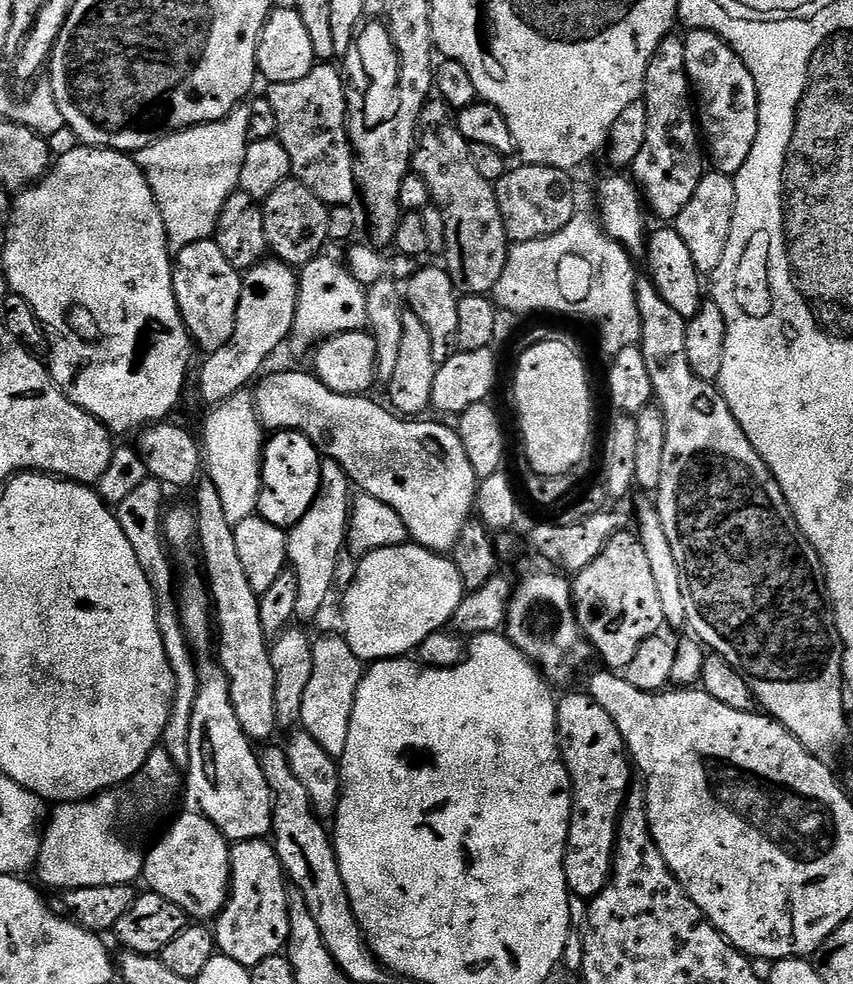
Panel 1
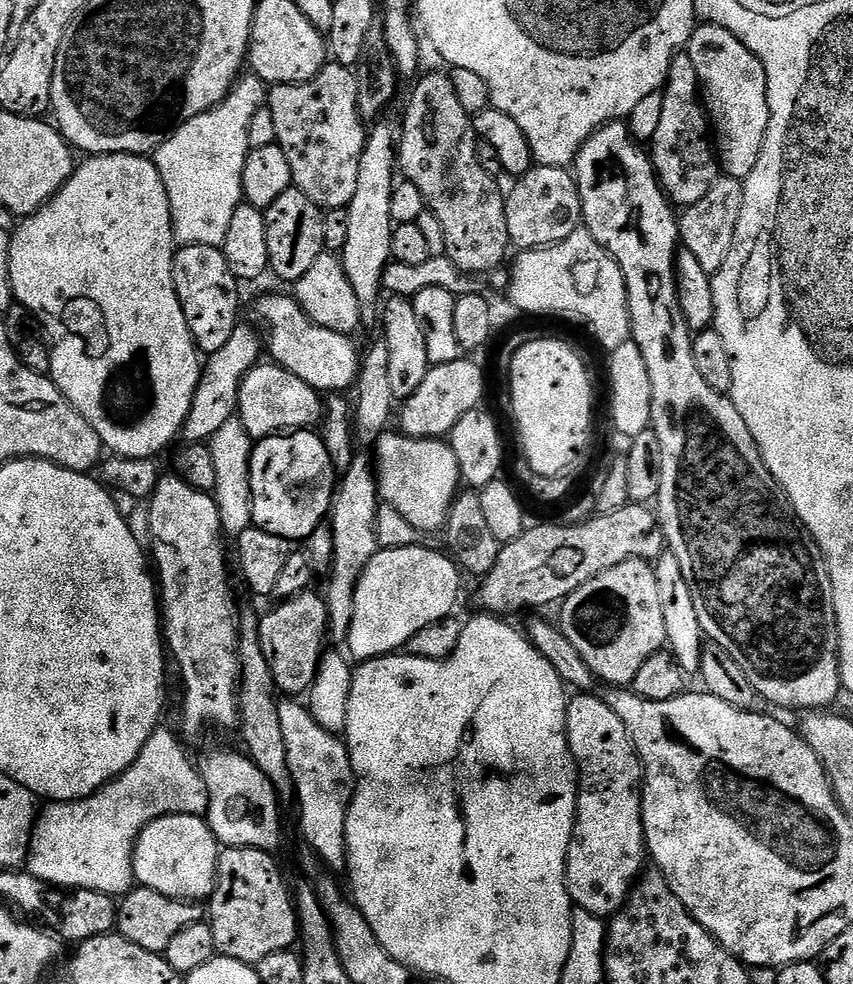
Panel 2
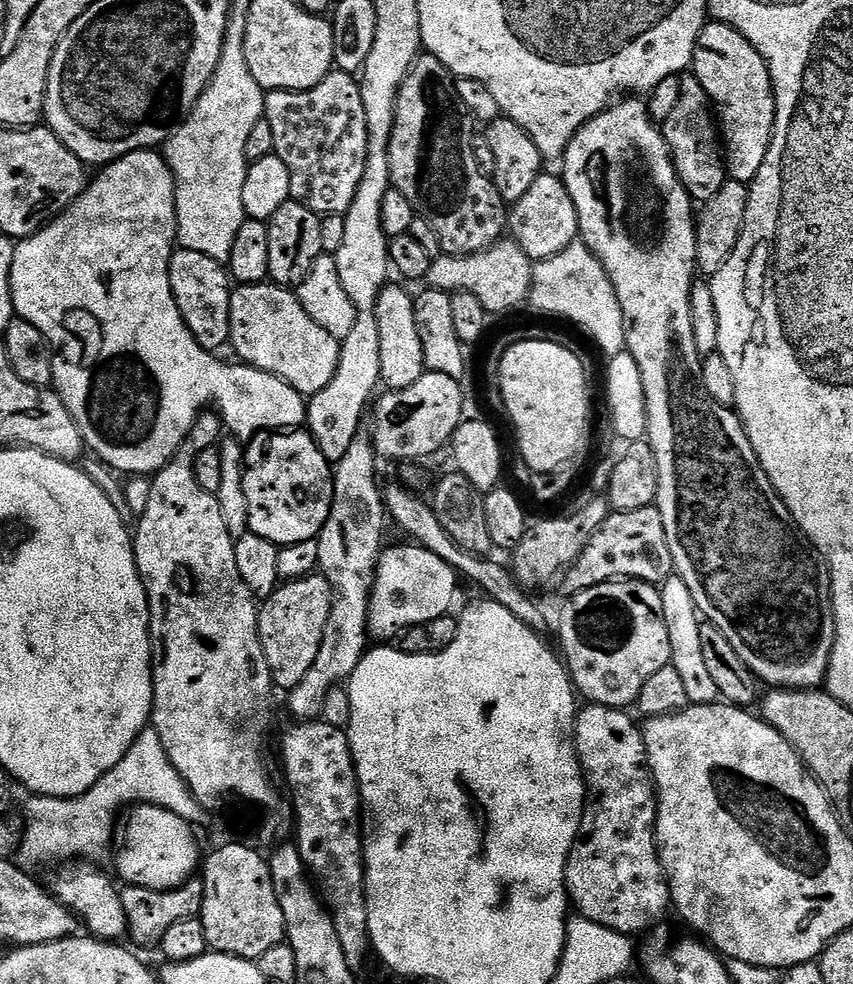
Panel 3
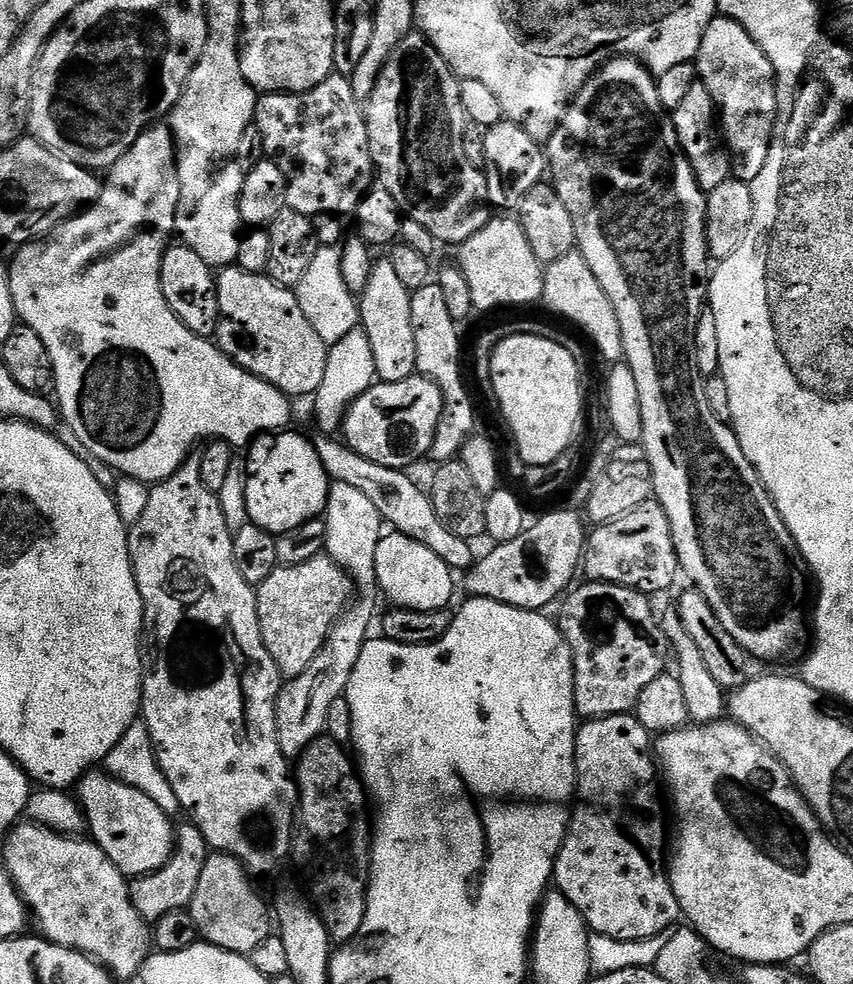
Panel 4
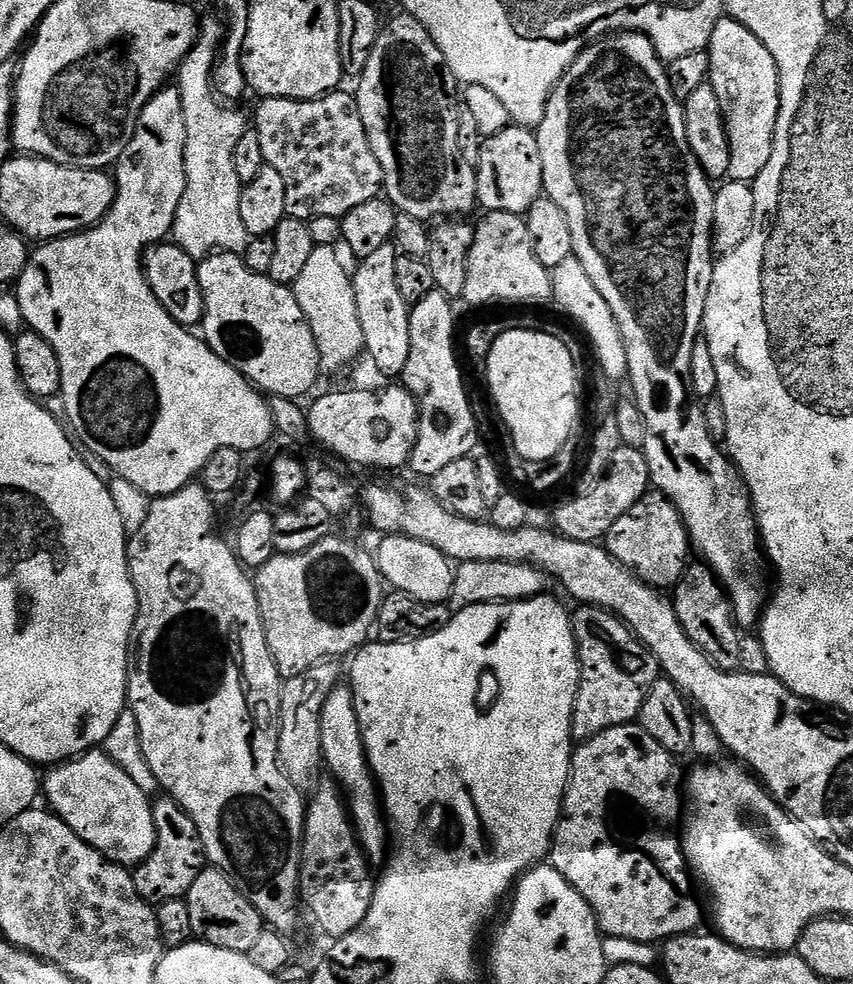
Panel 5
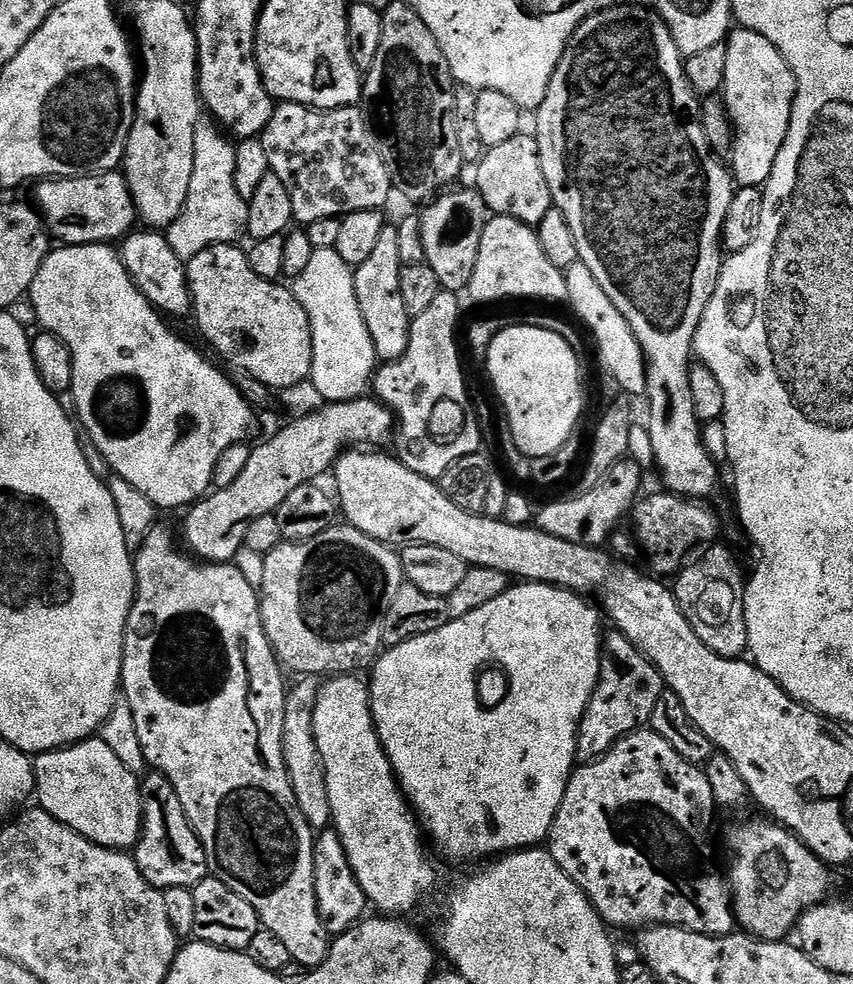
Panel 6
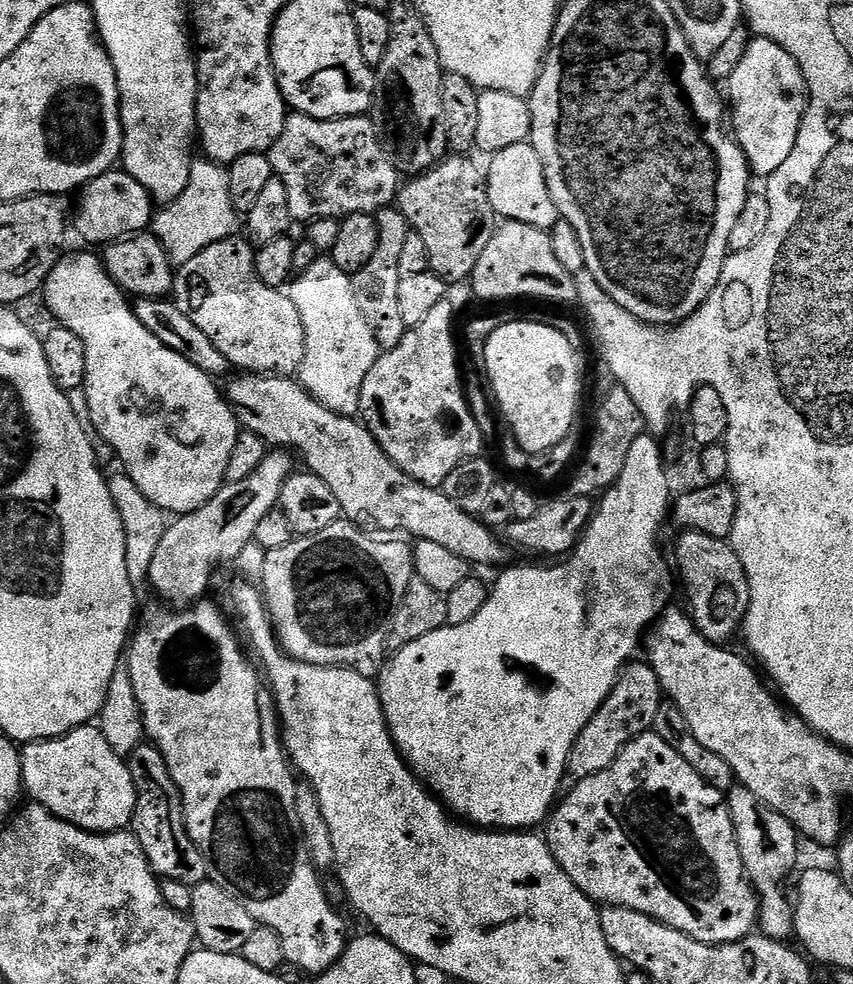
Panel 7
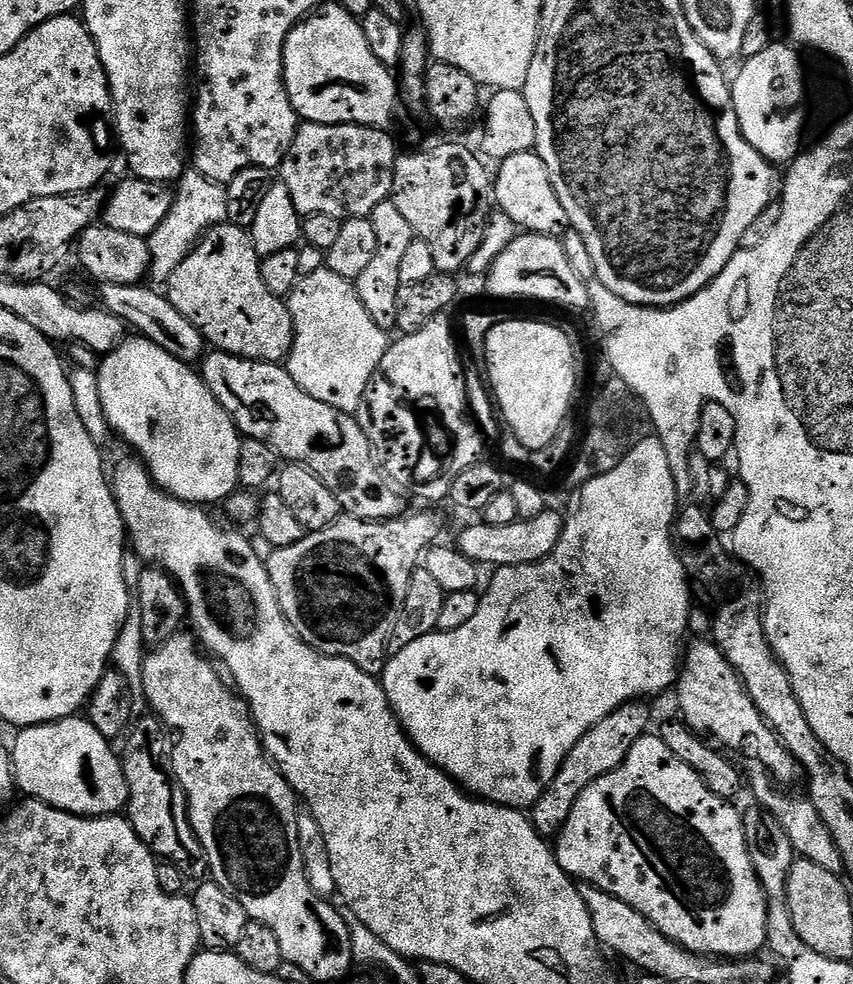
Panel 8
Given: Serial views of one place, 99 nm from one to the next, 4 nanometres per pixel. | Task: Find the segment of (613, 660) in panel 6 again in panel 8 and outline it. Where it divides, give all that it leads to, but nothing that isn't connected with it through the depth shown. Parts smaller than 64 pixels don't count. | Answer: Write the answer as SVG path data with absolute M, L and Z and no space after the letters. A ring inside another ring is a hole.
M633 702L631 704L619 704L602 722L598 722L578 742L574 742L574 750L566 754L558 774L550 782L550 786L544 788L544 792L534 802L530 809L530 819L532 825L538 829L540 835L545 838L555 837L561 826L570 818L570 810L574 810L574 802L590 782L602 778L602 774L610 774L630 754L630 746L638 742L649 731L648 723L651 722L652 716L648 713L648 708L644 702Z

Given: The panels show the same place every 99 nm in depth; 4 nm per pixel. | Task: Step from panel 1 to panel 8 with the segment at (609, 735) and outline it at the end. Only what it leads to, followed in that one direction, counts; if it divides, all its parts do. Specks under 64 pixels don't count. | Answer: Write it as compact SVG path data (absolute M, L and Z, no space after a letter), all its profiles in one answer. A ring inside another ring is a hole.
M646 734L642 738L638 738L638 742L634 742L634 746L630 746L630 754L626 754L622 766L610 770L610 774L602 774L602 778L590 782L590 786L586 786L586 790L582 790L582 794L578 794L578 798L574 802L574 810L570 810L570 818L566 818L566 822L554 837L556 861L558 866L562 866L562 870L566 870L566 874L571 876L574 881L593 884L606 894L610 894L614 898L626 902L634 910L638 910L638 914L645 916L657 930L666 934L666 938L670 938L678 946L696 952L700 956L739 962L745 958L755 957L759 953L756 951L767 945L768 900L764 897L760 879L754 870L754 862L750 862L750 850L746 846L746 834L744 833L744 818L741 809L739 807L736 809L736 806L735 803L724 800L718 794L710 791L698 773L690 770L690 766L686 766L686 762L682 762L682 758L678 758L678 754L672 753L670 746L666 746L666 742L662 742L660 735Z

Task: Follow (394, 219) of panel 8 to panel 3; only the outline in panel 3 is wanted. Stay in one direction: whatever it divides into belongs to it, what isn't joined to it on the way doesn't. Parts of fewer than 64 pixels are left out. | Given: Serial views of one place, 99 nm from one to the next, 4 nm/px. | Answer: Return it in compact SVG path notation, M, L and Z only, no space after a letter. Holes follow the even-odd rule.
M389 282L384 285L378 294L376 302L376 322L378 324L378 346L380 347L380 378L383 387L388 390L414 386L418 378L424 375L426 369L424 366L424 355L421 352L421 338L418 334L416 322L416 302L413 293L408 293L399 283Z

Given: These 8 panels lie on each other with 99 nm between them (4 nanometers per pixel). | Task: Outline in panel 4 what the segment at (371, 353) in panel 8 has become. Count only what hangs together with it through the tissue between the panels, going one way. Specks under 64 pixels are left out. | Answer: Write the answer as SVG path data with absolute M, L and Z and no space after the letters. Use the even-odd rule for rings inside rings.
M317 247L314 262L302 274L294 289L298 298L298 306L302 306L302 314L306 314L306 322L314 326L318 338L329 346L342 342L350 330L360 324L360 305L357 293L346 286L346 278L342 278L342 258L340 248Z

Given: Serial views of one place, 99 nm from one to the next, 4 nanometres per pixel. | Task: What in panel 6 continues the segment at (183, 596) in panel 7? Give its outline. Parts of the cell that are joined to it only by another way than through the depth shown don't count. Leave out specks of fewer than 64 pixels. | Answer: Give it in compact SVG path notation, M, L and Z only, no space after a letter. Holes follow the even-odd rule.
M375 398L347 400L337 404L325 403L320 407L324 408L298 417L293 424L278 429L269 440L262 441L258 446L255 445L250 454L250 463L242 469L242 475L231 486L209 491L187 511L188 516L184 520L184 540L188 543L187 551L197 561L209 564L226 564L235 561L237 559L235 556L244 548L246 530L250 530L250 522L254 522L254 518L266 518L275 514L278 506L282 506L282 502L290 495L290 490L319 481L321 479L319 476L323 472L331 473L336 461L344 455L349 446L384 446L380 444L393 443L392 411Z

